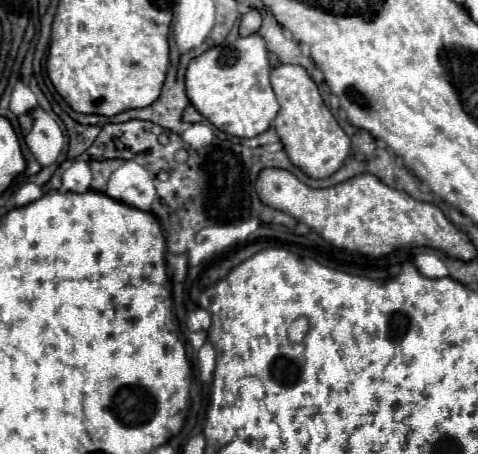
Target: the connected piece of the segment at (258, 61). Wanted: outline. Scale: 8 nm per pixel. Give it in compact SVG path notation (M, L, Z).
M251 34L249 38L239 36L233 42L209 48L189 62L185 74L187 96L191 104L219 130L239 138L253 138L265 132L279 112L269 72L271 68L265 40L259 34Z

